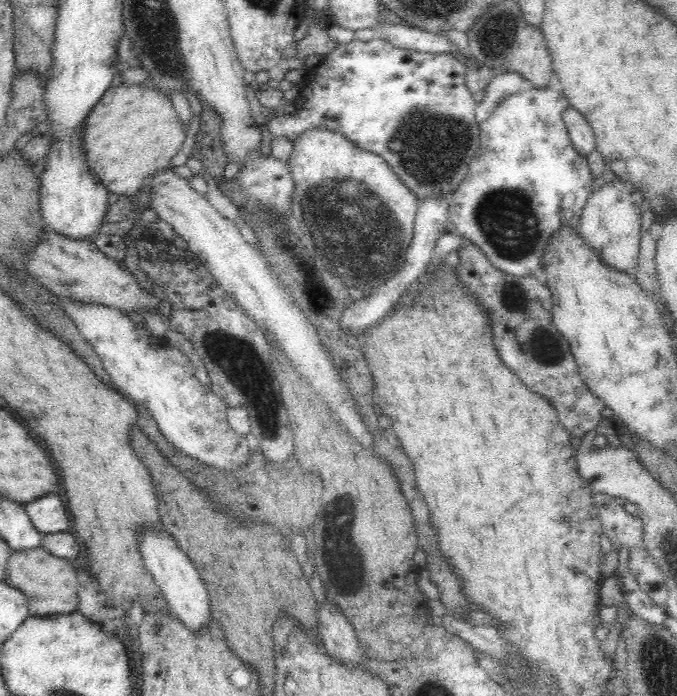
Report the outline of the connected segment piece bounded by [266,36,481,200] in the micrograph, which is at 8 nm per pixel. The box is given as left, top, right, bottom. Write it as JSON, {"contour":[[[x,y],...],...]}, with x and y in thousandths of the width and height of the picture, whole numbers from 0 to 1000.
{"contour":[[[558,52],[542,60],[521,56],[498,63],[490,75],[479,79],[455,124],[445,125],[440,139],[433,145],[437,158],[431,167],[409,167],[393,178],[402,198],[421,195],[431,207],[442,193],[458,184],[499,188],[532,214],[567,227],[591,253],[591,259],[603,264],[616,286],[656,280],[665,287],[688,253],[694,231],[710,205],[709,181],[702,171],[705,148],[685,119],[691,99],[666,78],[600,72]]]}

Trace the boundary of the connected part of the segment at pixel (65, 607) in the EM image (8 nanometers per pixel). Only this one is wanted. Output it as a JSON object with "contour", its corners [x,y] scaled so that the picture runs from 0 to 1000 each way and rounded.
{"contour":[[[59,784],[44,790],[21,792],[12,803],[6,835],[34,849],[41,859],[44,884],[100,882],[112,878],[117,868],[112,820],[108,805],[80,799]]]}

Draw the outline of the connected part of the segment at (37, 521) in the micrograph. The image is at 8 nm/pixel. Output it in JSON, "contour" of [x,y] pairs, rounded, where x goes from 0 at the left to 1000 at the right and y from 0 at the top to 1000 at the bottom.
{"contour":[[[62,713],[37,724],[47,754],[64,767],[95,764],[103,756],[95,721],[86,713]]]}

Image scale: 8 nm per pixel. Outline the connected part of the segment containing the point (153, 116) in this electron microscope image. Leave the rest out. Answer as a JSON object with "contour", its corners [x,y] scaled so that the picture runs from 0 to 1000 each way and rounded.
{"contour":[[[179,119],[161,126],[127,174],[121,203],[133,247],[162,276],[192,283],[198,295],[214,259],[232,244],[250,241],[248,233],[263,221],[275,198],[276,181],[266,174],[251,139],[230,125],[217,126],[208,119]]]}

